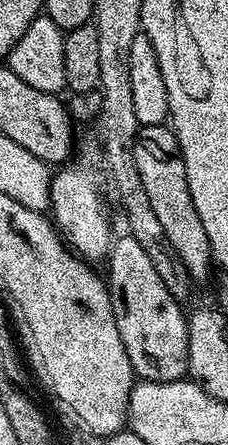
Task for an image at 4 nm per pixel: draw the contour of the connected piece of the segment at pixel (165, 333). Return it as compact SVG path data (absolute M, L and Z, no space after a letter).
M130 236L116 237L111 253L105 259L107 291L121 332L121 344L129 352L129 364L135 369L136 379L145 382L177 382L187 374L189 360L188 315L183 314L180 299L165 288L161 276L149 260L145 248Z

